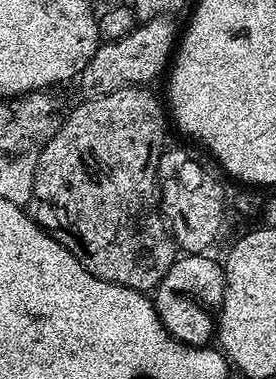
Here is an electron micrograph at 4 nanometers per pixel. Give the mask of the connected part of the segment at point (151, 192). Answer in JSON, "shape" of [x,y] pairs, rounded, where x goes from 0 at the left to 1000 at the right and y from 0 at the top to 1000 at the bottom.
{"shape":[[[529,227],[438,232],[388,253],[301,261],[301,274],[275,277],[257,290],[254,309],[199,343],[196,361],[156,385],[152,401],[134,404],[138,425],[123,441],[123,512],[116,520],[116,567],[141,602],[199,623],[279,681],[290,702],[304,702],[304,712],[319,712],[319,723],[333,723],[377,744],[464,755],[478,765],[533,776],[554,773],[569,763],[572,747],[587,741],[594,723],[609,723],[609,712],[638,683],[630,625],[605,583],[580,567],[580,478],[572,472],[572,430],[587,425],[591,398],[605,388],[609,296],[591,266],[576,256],[572,266],[543,240],[547,235]]]}

